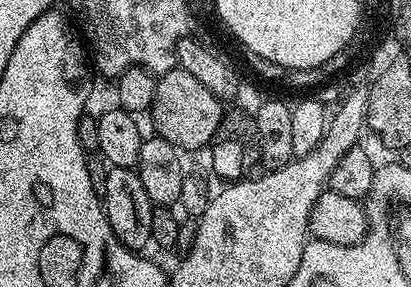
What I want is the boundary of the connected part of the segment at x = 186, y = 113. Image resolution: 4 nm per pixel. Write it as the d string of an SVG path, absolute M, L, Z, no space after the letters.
M176 67L167 73L158 74L149 118L151 117L152 123L155 124L154 132L161 139L173 143L176 149L180 151L186 151L186 149L206 150L211 142L215 140L215 132L221 123L224 112L224 102L220 101L219 97L213 95L211 91L206 90L194 75L189 75L189 71Z

